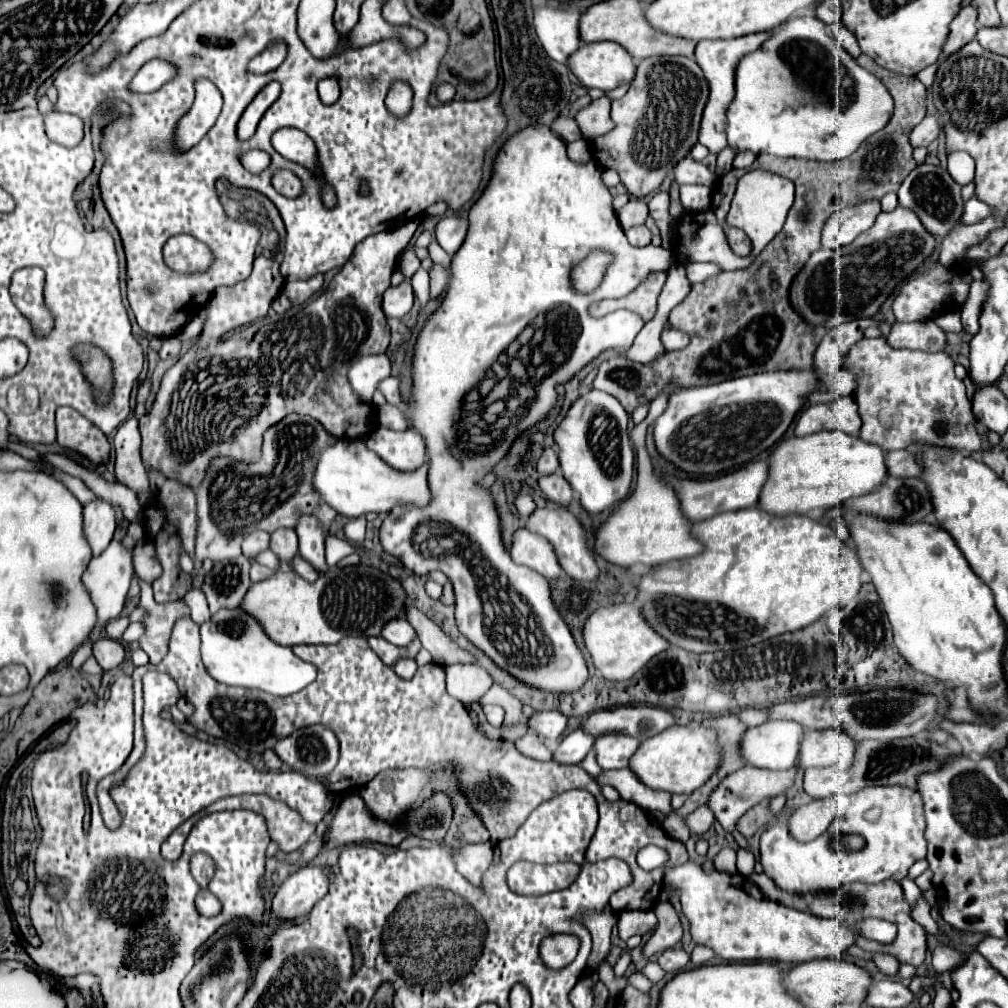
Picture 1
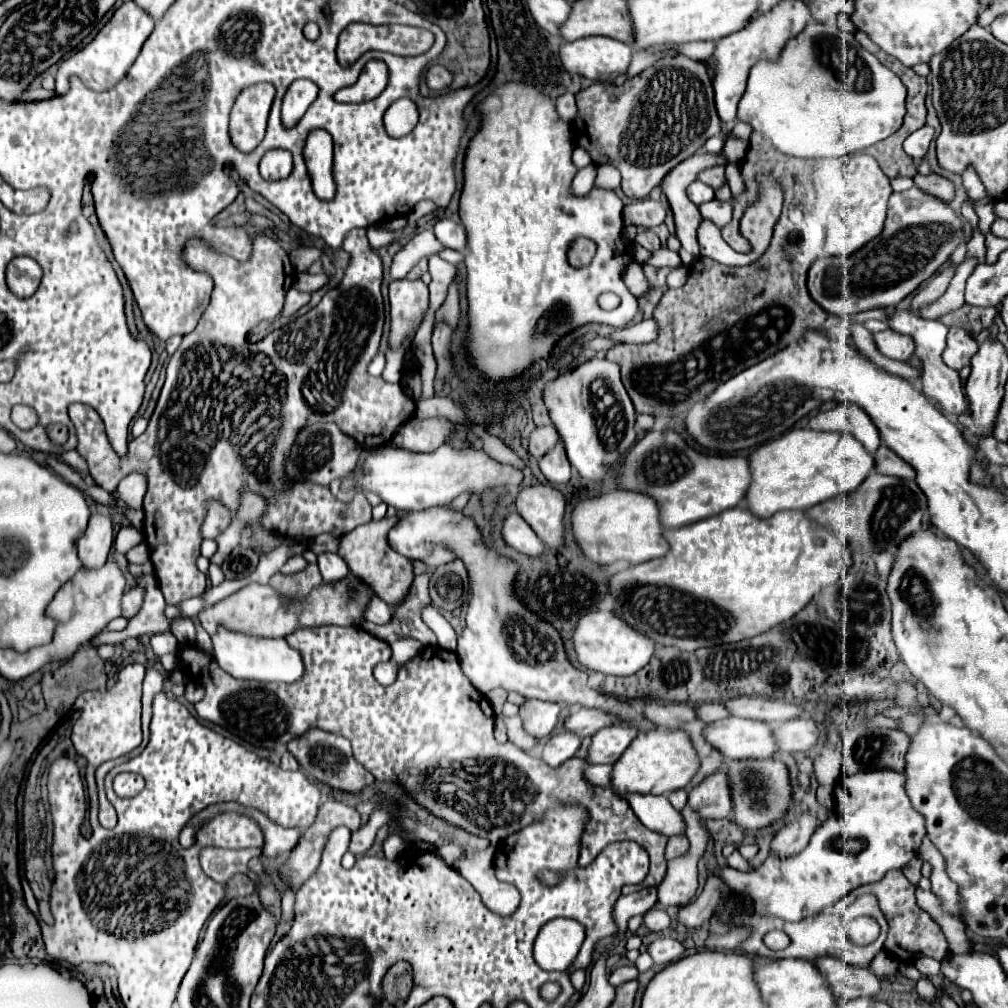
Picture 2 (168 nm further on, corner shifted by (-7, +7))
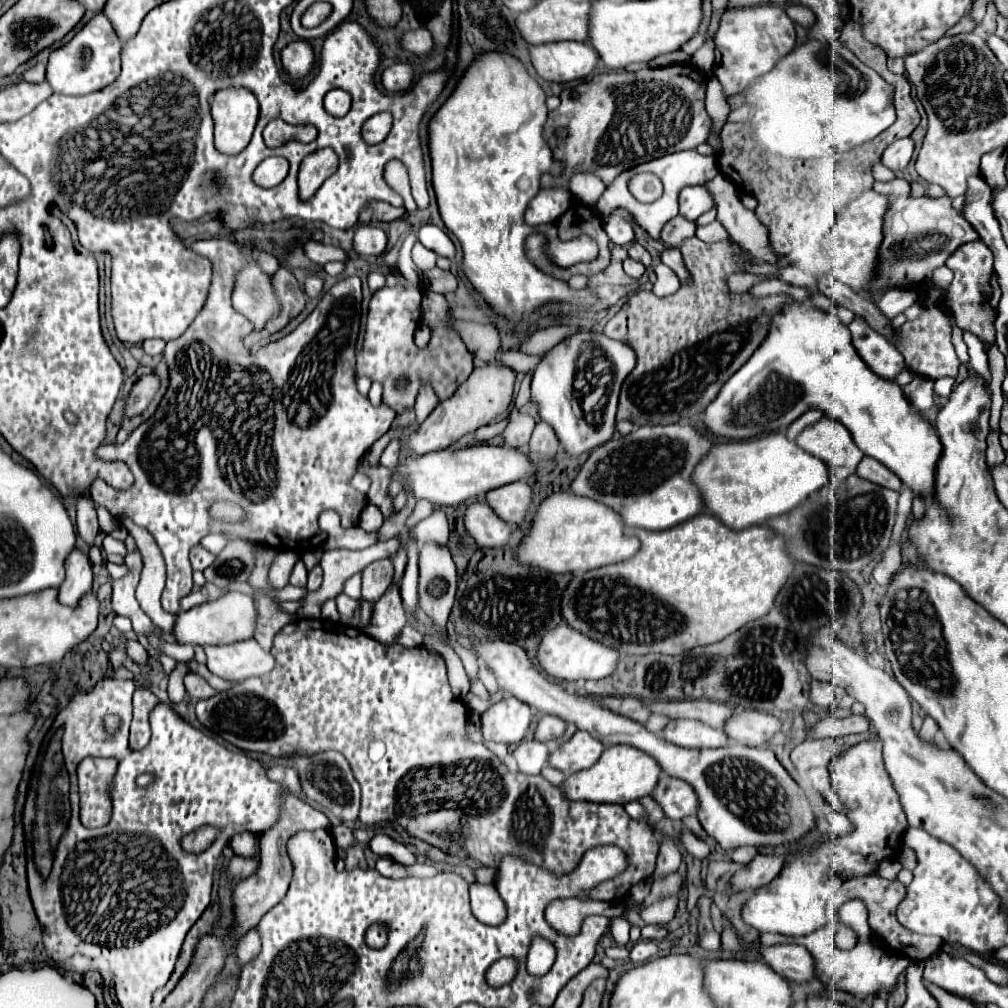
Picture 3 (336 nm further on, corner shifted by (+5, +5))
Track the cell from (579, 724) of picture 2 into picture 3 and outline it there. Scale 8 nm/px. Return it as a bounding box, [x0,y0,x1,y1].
[535,714,565,742]

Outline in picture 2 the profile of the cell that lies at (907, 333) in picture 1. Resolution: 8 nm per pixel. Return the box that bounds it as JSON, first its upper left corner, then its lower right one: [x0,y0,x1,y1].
[873,330,915,360]

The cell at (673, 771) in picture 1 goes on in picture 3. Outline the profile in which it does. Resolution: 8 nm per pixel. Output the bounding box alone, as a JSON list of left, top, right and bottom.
[561,746,661,804]

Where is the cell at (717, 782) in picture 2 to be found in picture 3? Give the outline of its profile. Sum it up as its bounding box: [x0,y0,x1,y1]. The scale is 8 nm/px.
[649,774,697,820]

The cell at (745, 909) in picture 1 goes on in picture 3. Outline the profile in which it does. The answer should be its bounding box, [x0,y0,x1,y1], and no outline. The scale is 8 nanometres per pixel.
[761,900,909,1000]

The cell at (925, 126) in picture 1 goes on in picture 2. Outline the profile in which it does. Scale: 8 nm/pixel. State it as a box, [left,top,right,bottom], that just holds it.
[903,126,935,160]

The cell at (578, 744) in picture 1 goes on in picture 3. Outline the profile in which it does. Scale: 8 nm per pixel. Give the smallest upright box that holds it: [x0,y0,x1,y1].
[513,740,549,774]

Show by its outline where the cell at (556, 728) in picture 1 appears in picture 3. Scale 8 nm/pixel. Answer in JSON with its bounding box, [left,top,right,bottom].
[481,696,533,744]

